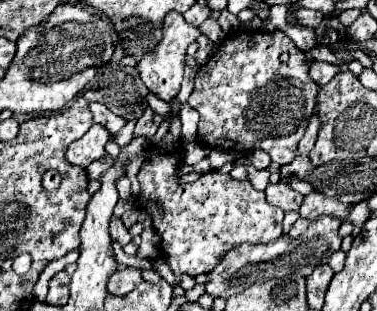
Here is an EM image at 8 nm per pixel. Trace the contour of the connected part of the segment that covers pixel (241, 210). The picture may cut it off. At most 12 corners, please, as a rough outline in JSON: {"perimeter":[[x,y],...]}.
{"perimeter":[[165,135],[137,175],[177,283],[271,243],[283,211],[211,171],[179,185]]}

